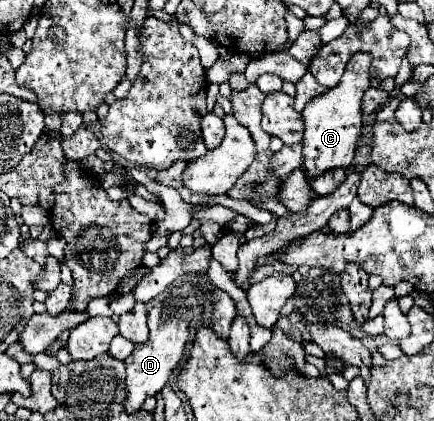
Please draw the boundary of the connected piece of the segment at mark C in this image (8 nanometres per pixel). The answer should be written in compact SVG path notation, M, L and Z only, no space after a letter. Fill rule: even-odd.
M353 55L345 67L345 73L337 87L329 89L327 93L311 99L303 109L305 121L305 135L303 135L303 169L307 177L321 175L327 169L347 167L355 155L355 147L359 141L361 125L363 125L363 111L361 111L361 97L371 85L369 67L371 55Z

